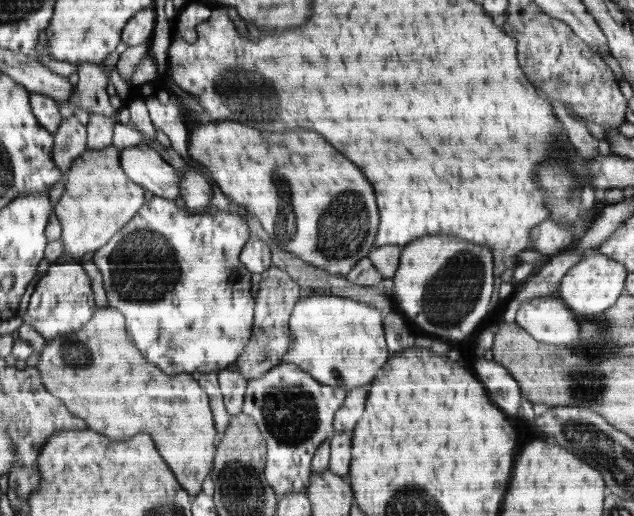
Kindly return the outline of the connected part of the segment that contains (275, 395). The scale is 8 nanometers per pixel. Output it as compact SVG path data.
M286 361L268 370L262 377L248 381L243 414L255 419L266 440L267 481L275 489L278 498L284 498L288 493L306 492L311 480L315 453L324 441L335 435L335 415L343 407L346 399L346 389L325 385L308 374L308 371Z

